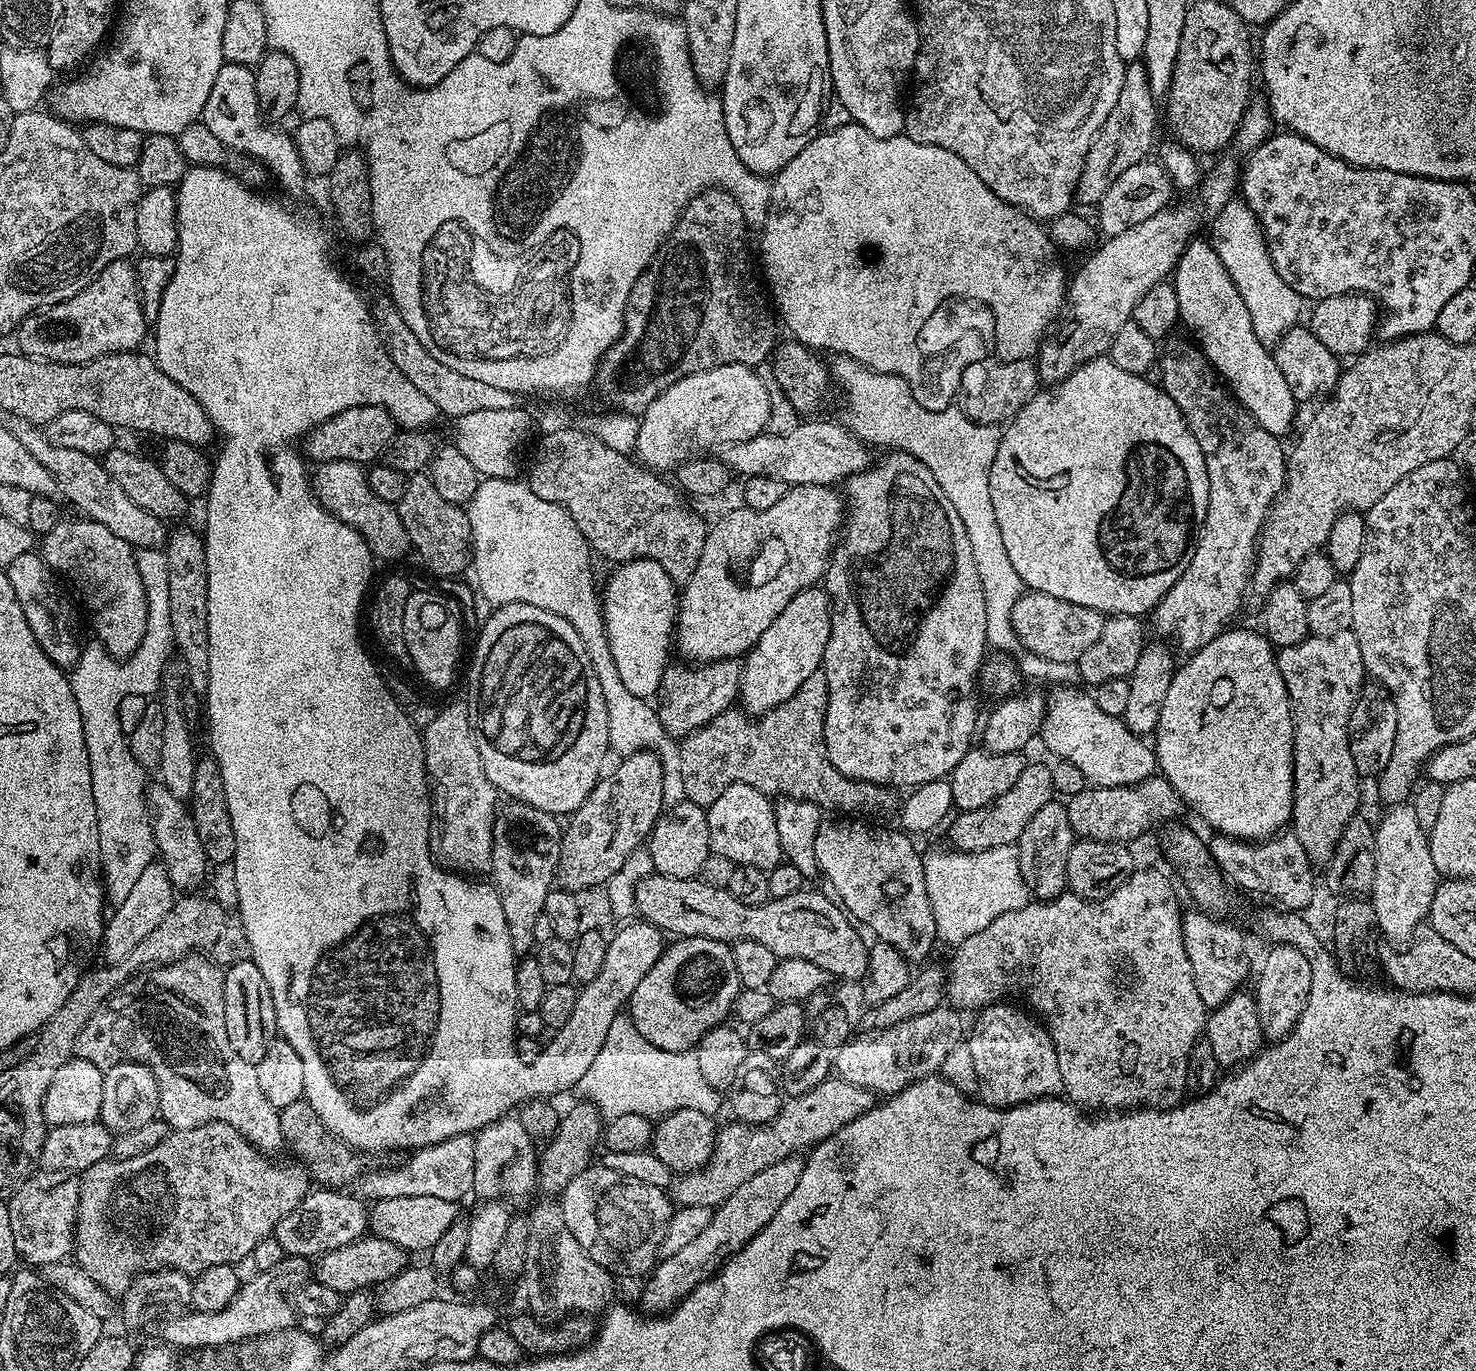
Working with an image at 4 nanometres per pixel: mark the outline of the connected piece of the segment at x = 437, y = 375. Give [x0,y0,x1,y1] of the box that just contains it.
[373,295,520,418]

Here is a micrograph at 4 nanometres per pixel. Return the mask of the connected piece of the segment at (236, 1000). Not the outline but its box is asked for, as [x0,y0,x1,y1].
[223,958,278,1065]

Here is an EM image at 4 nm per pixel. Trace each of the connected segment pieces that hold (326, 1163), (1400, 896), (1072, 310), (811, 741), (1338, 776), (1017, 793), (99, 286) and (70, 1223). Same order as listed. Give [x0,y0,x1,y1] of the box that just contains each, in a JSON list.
[[279,1099,365,1190],[1370,803,1438,942],[1034,204,1199,386],[680,671,898,816],[1276,630,1366,866],[951,763,1053,852],[14,258,150,364],[7,1171,80,1266]]

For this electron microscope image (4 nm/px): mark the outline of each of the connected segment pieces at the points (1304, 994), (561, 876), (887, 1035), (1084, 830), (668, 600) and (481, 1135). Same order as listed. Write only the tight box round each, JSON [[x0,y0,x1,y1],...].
[[1254,945,1311,1041],[555,751,665,894],[835,1006,966,1094],[1066,774,1186,846],[602,560,678,698],[472,1114,538,1202]]

